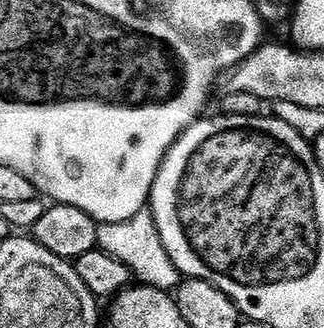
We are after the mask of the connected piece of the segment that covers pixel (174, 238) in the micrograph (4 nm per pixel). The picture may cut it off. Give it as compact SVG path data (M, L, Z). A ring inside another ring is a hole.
M221 112L212 118L202 117L200 120L193 122L192 125L186 127L182 131L181 135L178 136L173 146L170 147L166 152L165 159L163 159L161 167L158 170L158 174L155 176L153 191L149 194L148 205L151 207L153 212L153 219L155 224L159 228L159 236L163 240L163 248L167 248L167 252L171 256L171 260L185 269L189 270L190 277L198 278L204 282L210 282L215 288L221 290L221 284L223 282L229 282L229 276L221 276L217 278L215 274L211 274L205 266L205 260L201 258L195 258L181 234L181 228L179 228L179 222L177 222L177 212L175 212L175 198L177 198L177 186L179 186L179 180L181 180L181 174L183 174L183 168L189 160L189 156L193 154L193 150L203 142L207 140L209 136L217 134L217 132L223 132L225 130L225 122L223 120L237 120L237 112ZM188 269L188 270L187 270Z

